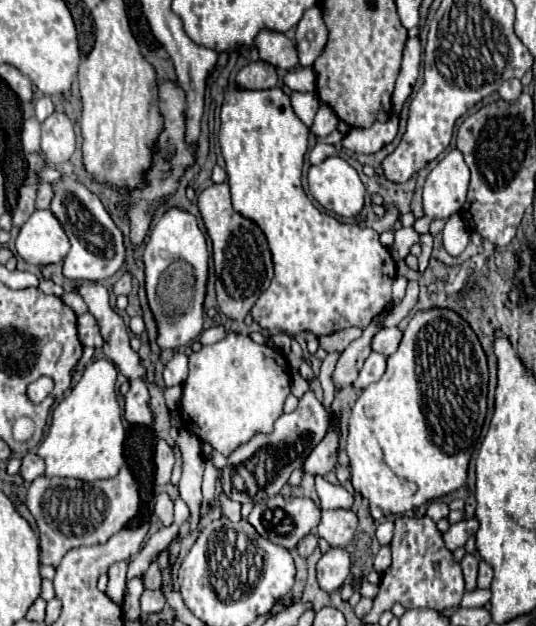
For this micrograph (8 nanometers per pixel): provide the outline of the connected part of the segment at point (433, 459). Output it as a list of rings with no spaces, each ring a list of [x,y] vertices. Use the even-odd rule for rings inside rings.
[[[432,307],[426,311],[416,311],[414,317],[410,319],[408,327],[404,329],[404,337],[400,341],[400,347],[394,355],[388,357],[386,361],[386,373],[382,375],[380,381],[368,385],[358,401],[354,403],[352,411],[350,411],[350,427],[348,427],[348,455],[350,455],[350,471],[352,471],[352,485],[358,493],[362,493],[362,497],[366,497],[370,501],[370,513],[374,519],[382,519],[386,515],[398,515],[410,509],[420,507],[422,503],[428,503],[432,499],[444,497],[456,489],[460,489],[466,483],[468,477],[468,461],[470,455],[474,451],[474,445],[478,441],[478,435],[482,431],[482,423],[486,417],[486,395],[488,395],[488,365],[486,365],[486,355],[482,351],[482,345],[476,337],[476,333],[472,331],[472,327],[468,325],[468,321],[460,319],[460,315],[456,315],[456,311],[452,309],[440,309],[440,307]]]

